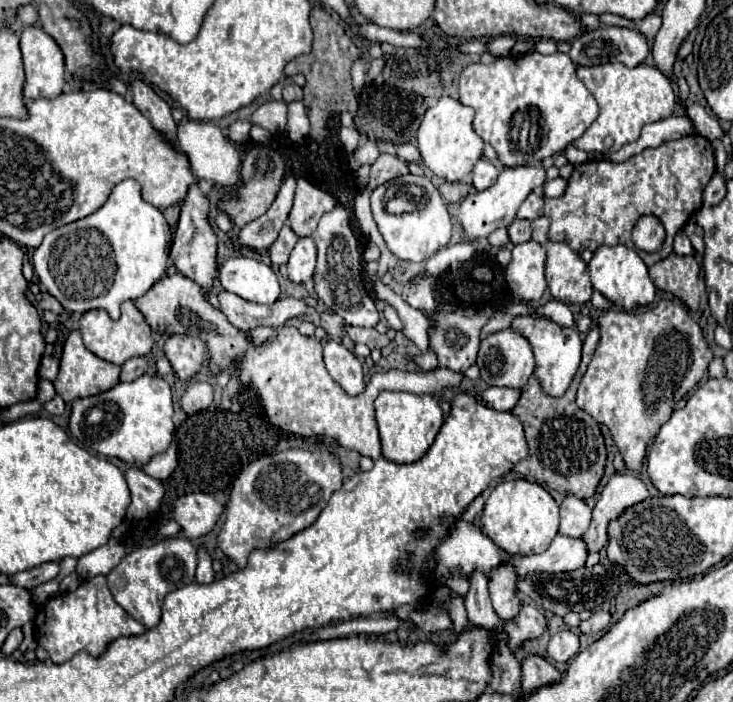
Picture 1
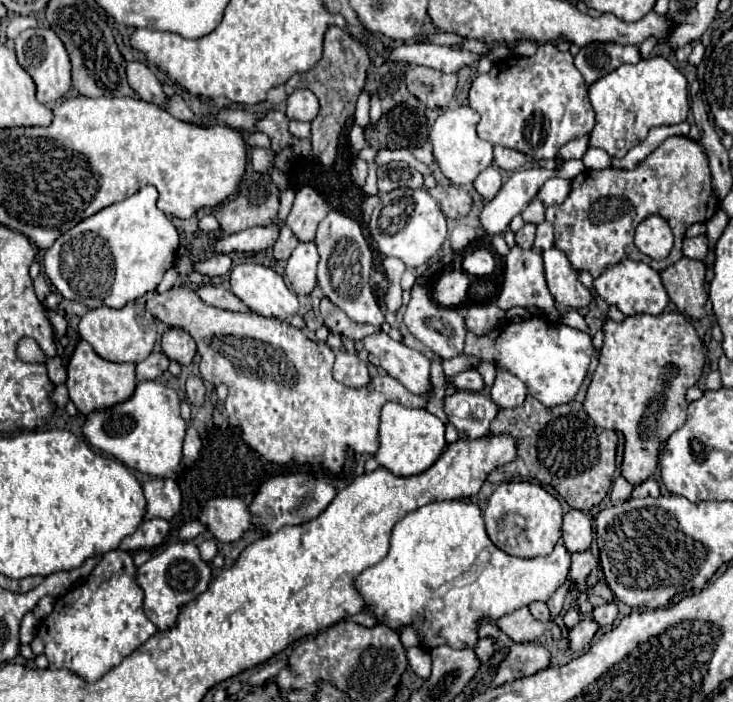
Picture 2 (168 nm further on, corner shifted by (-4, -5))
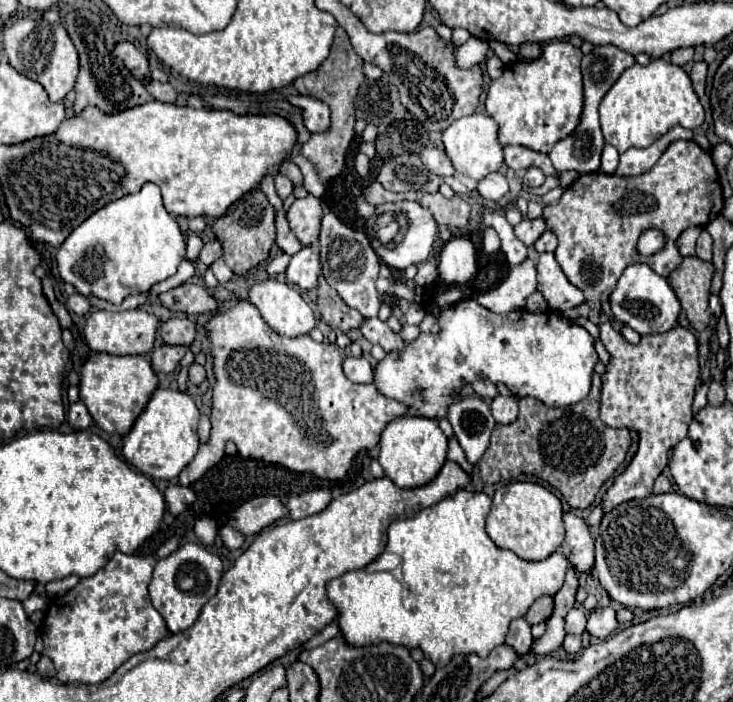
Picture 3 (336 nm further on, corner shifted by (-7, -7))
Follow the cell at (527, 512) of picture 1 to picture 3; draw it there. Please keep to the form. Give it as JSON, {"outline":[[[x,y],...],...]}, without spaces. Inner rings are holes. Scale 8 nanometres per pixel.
{"outline":[[[508,483],[500,487],[494,495],[492,509],[486,519],[486,531],[498,547],[510,549],[526,561],[542,561],[562,545],[562,503],[554,493],[538,483]]]}

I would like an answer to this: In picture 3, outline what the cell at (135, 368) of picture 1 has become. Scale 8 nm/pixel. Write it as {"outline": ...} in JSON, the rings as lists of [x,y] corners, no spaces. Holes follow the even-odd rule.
{"outline":[[[162,345],[152,353],[152,367],[156,373],[170,373],[176,369],[184,353],[188,351],[186,345]]]}

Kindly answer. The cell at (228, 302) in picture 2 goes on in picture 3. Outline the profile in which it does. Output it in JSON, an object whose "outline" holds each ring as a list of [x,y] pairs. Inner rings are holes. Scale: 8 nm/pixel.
{"outline":[[[182,283],[180,287],[160,293],[158,297],[166,309],[184,315],[200,315],[204,311],[212,311],[218,307],[216,299],[210,297],[202,285],[194,285],[194,283]]]}

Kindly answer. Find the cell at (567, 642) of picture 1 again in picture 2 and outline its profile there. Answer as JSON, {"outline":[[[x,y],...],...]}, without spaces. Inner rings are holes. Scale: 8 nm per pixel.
{"outline":[[[585,617],[577,627],[573,627],[573,629],[569,629],[569,649],[571,651],[585,651],[587,647],[589,647],[589,643],[591,643],[591,639],[593,639],[593,635],[595,635],[595,631],[597,631],[597,623],[591,619],[591,617]]]}

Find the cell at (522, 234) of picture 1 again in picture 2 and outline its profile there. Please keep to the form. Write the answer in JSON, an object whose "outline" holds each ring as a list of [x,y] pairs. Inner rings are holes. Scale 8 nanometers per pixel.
{"outline":[[[525,223],[517,233],[515,233],[515,241],[521,249],[531,249],[533,241],[535,241],[535,225],[533,223]]]}

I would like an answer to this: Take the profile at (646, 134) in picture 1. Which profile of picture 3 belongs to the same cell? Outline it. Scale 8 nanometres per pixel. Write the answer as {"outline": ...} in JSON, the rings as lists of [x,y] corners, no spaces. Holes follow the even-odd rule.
{"outline":[[[676,125],[668,133],[664,133],[658,141],[654,141],[650,147],[644,149],[628,149],[620,155],[620,165],[614,171],[616,175],[642,175],[652,169],[652,165],[660,159],[660,155],[666,151],[666,147],[678,139],[692,139],[692,131]]]}

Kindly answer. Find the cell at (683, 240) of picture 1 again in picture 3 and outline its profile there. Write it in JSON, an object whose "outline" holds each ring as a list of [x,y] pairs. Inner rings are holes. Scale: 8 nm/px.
{"outline":[[[702,229],[700,237],[698,237],[698,243],[696,243],[696,257],[704,259],[704,261],[712,261],[712,237],[706,229]]]}

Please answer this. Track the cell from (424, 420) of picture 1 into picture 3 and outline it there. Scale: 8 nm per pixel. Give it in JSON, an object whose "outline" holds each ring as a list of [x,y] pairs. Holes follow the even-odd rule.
{"outline":[[[396,417],[388,423],[380,437],[380,465],[390,481],[394,481],[400,489],[416,489],[430,483],[442,465],[446,463],[448,439],[440,431],[434,419],[426,417]]]}

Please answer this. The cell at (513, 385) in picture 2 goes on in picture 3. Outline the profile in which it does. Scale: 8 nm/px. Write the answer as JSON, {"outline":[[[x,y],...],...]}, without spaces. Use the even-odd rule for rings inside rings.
{"outline":[[[498,395],[498,397],[492,399],[490,409],[492,409],[492,417],[496,419],[496,423],[500,423],[500,425],[514,423],[516,415],[518,415],[518,399]]]}

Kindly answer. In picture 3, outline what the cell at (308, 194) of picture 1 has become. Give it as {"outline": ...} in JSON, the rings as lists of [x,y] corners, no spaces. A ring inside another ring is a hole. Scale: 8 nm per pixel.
{"outline":[[[312,195],[296,199],[288,209],[290,229],[302,245],[314,245],[318,241],[320,219],[322,219],[322,205]]]}

